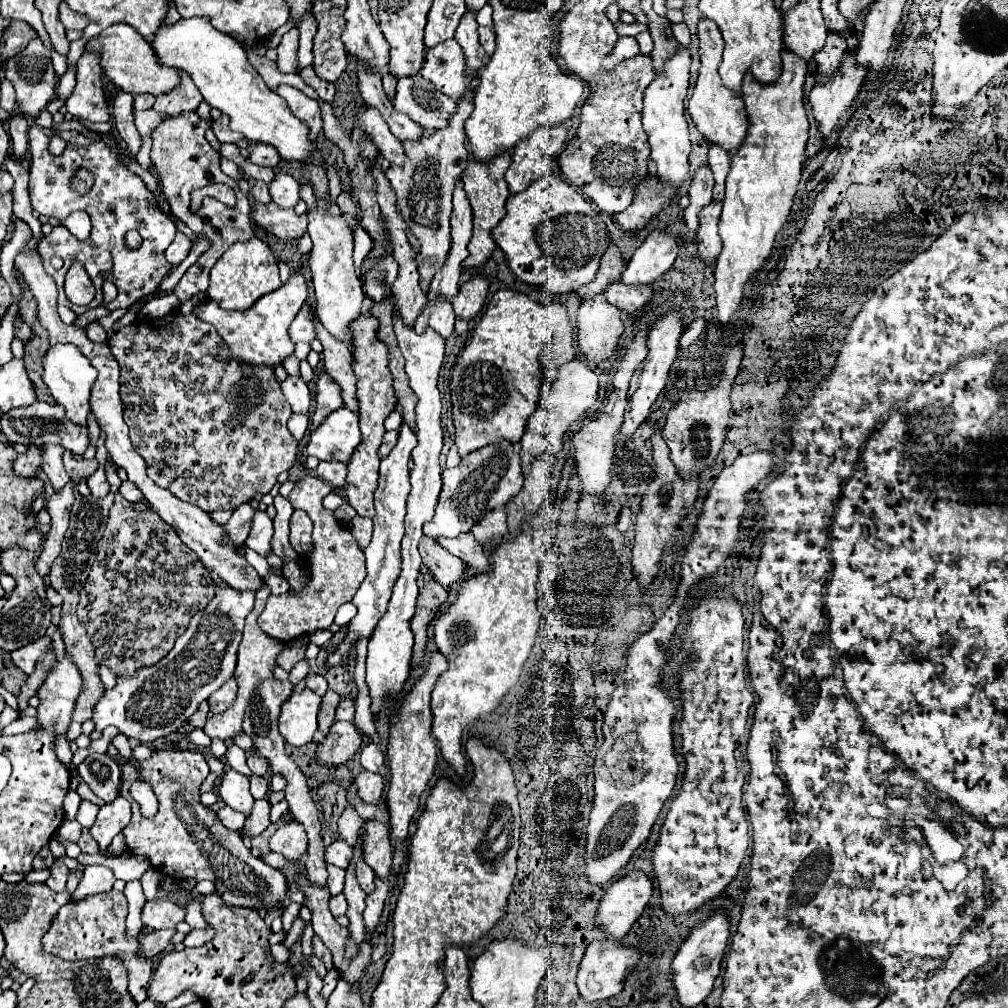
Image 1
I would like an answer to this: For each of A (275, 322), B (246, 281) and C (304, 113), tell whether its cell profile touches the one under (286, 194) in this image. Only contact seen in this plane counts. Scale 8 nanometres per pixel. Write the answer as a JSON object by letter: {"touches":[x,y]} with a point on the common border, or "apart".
{"A":"apart","B":"apart","C":"apart"}

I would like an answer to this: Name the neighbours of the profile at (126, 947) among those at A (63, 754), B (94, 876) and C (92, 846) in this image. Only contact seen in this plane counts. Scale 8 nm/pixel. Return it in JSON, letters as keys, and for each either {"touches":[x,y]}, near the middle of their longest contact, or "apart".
{"A":"apart","B":{"touches":[92,894]},"C":"apart"}

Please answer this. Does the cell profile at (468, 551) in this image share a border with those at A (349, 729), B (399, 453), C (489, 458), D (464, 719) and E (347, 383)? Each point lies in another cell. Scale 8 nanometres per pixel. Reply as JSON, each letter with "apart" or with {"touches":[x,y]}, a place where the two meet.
{"A":"apart","B":"apart","C":{"touches":[453,537]},"D":{"touches":[488,569]},"E":"apart"}

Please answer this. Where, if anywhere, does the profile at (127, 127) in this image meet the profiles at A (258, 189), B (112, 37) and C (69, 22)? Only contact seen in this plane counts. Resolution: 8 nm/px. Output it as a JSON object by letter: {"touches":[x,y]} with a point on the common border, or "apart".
{"A":"apart","B":{"touches":[127,92]},"C":"apart"}

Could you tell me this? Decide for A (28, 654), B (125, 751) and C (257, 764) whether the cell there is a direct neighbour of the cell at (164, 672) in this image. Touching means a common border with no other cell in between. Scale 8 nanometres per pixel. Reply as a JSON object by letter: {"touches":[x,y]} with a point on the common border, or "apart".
{"A":"apart","B":{"touches":[127,737]},"C":"apart"}

